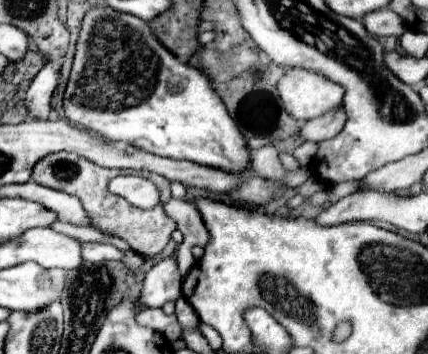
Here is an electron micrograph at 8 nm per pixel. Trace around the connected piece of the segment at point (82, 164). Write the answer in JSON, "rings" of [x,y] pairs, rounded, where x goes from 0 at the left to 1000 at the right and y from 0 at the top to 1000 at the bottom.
{"rings":[[[143,427],[143,432],[119,432],[119,438],[100,444],[77,472],[72,506],[82,517],[91,517],[91,523],[105,523],[105,528],[119,528],[119,534],[133,534],[133,540],[147,540],[147,545],[161,545],[161,551],[185,556],[185,568],[189,568],[194,590],[203,596],[203,607],[213,619],[213,636],[222,647],[292,675],[311,698],[311,709],[320,709],[325,720],[353,720],[353,726],[362,726],[362,720],[371,720],[381,709],[381,698],[400,675],[400,658],[414,647],[414,630],[381,596],[381,579],[400,562],[395,511],[381,506],[376,494],[353,494],[348,489],[343,506],[357,511],[367,523],[371,545],[376,545],[371,596],[325,596],[325,585],[306,579],[297,562],[255,545],[250,523],[273,494],[283,494],[278,477],[245,477],[245,472],[217,466],[199,444],[185,444],[175,432]]]}

